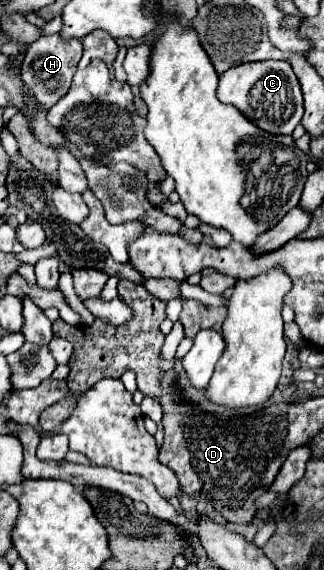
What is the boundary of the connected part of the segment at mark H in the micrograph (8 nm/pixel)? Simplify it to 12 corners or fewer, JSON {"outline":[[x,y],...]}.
{"outline":[[40,37],[22,61],[24,85],[46,109],[68,93],[78,39]]}

